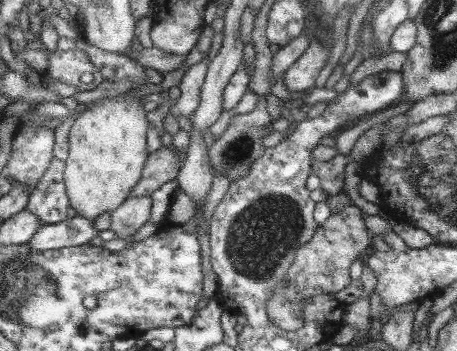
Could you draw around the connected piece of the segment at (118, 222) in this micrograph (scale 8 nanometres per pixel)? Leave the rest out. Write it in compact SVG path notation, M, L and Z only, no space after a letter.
M140 196L140 197L128 197L125 199L124 203L121 203L120 207L117 207L117 210L110 213L110 227L108 230L115 233L115 238L123 239L127 241L126 247L129 247L129 237L134 233L137 233L137 230L144 225L150 217L150 208L151 208L151 199L149 196Z

